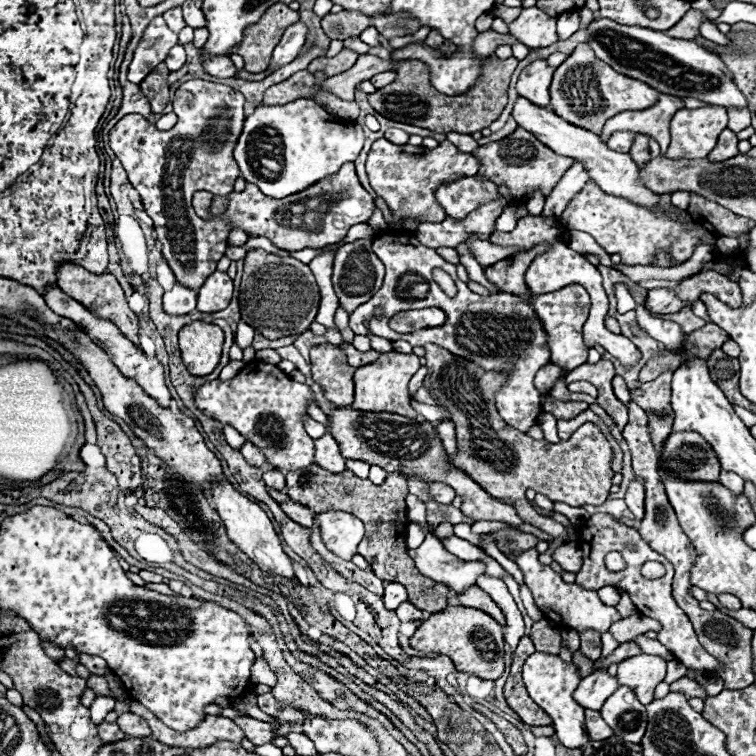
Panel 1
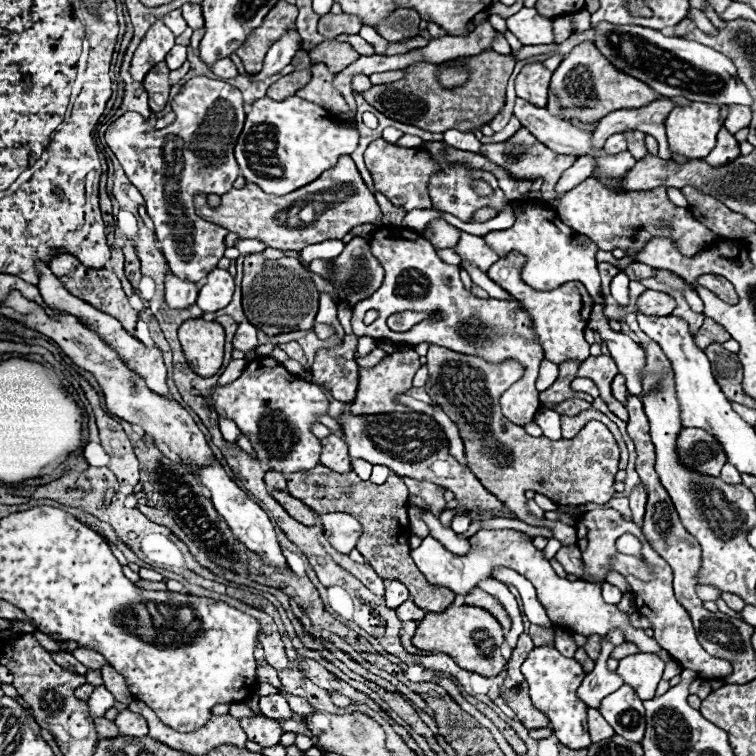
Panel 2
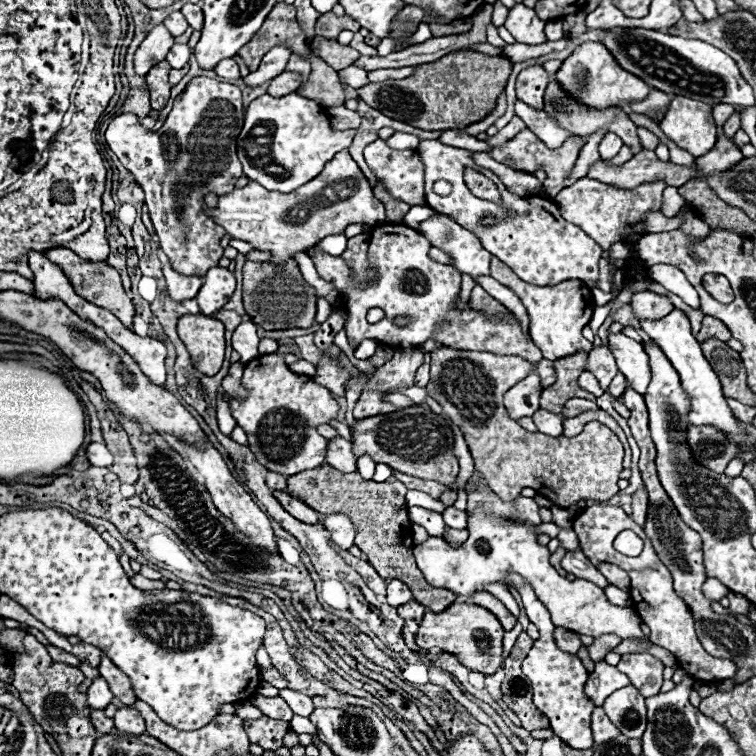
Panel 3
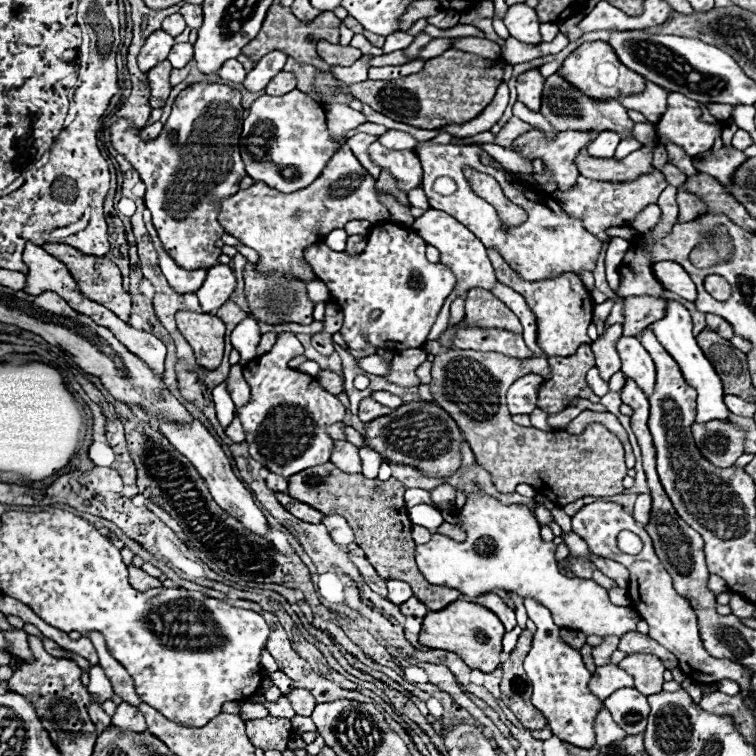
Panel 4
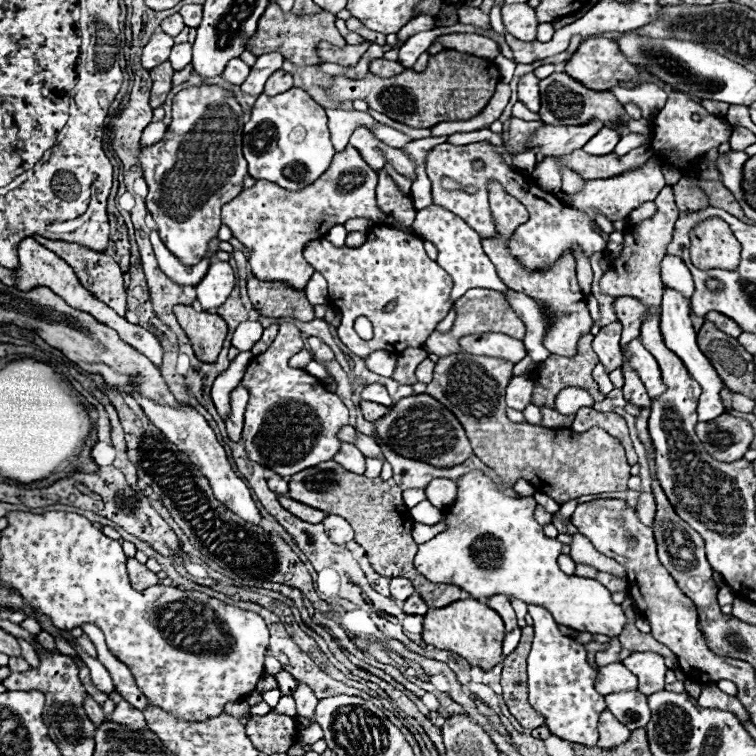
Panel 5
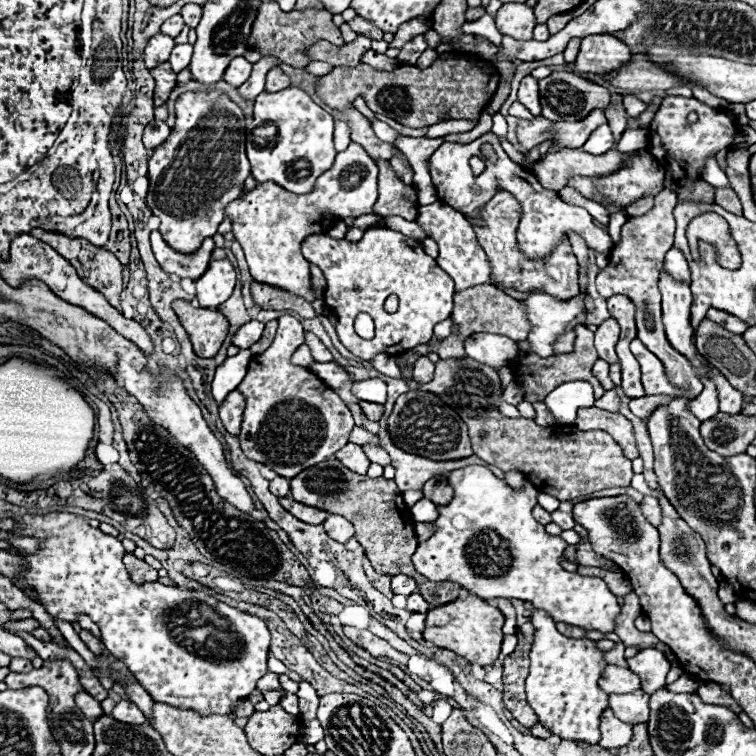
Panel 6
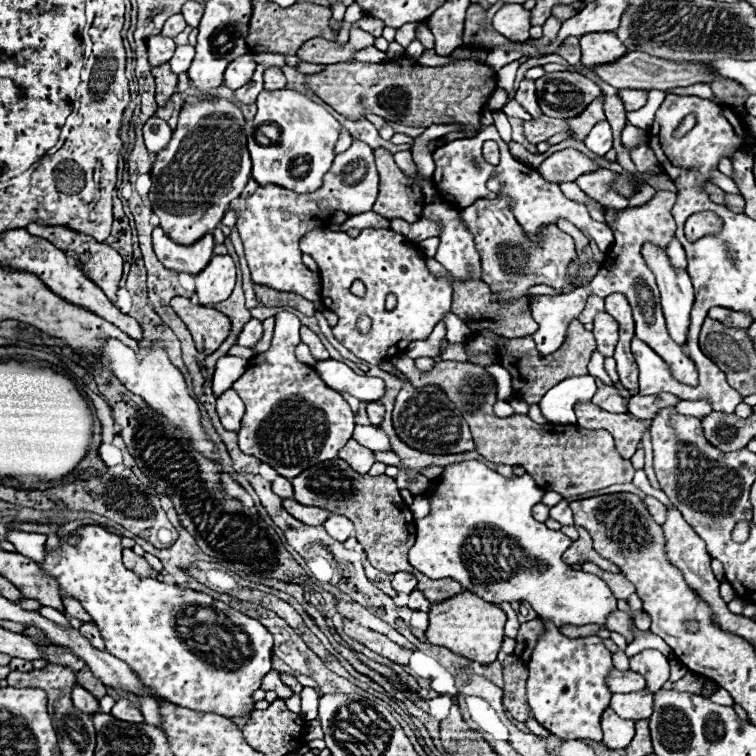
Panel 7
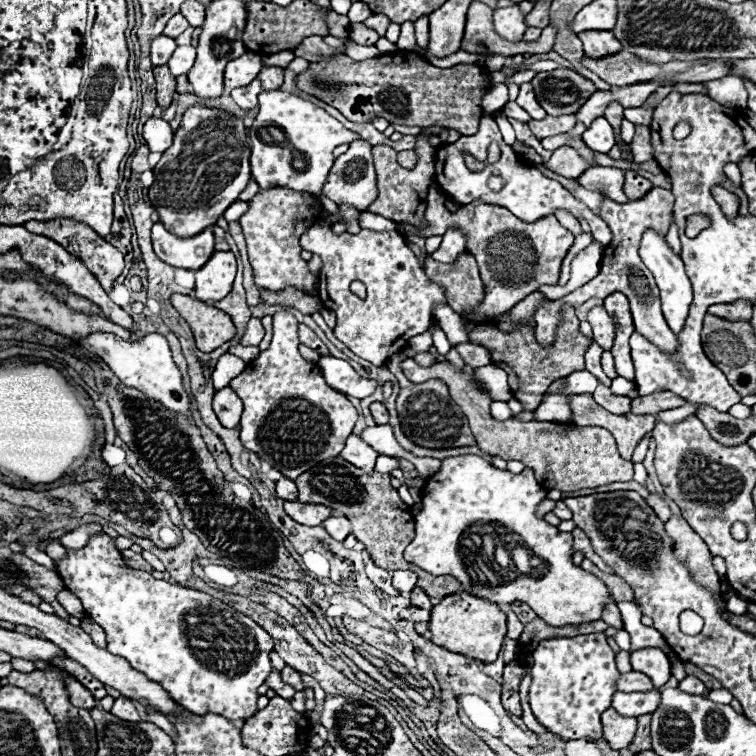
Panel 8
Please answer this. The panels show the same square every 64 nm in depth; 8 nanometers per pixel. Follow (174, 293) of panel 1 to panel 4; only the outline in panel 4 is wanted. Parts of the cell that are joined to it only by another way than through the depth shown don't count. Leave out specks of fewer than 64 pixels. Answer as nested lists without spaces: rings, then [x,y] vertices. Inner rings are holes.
[[[152,222],[145,223],[148,235],[152,238],[156,252],[158,252],[158,262],[162,268],[162,274],[166,276],[166,280],[170,282],[170,286],[178,292],[178,294],[186,294],[186,292],[194,292],[198,290],[198,286],[202,286],[204,278],[206,278],[206,268],[198,268],[198,270],[182,270],[162,248],[162,242],[158,240],[158,234]]]

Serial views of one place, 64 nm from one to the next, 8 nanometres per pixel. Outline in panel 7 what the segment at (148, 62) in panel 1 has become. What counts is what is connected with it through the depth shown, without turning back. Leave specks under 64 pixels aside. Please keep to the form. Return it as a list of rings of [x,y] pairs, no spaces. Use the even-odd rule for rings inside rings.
[[[154,36],[148,40],[148,60],[150,60],[150,66],[160,66],[164,62],[168,62],[172,58],[176,50],[176,44],[172,38],[166,38],[166,36]]]

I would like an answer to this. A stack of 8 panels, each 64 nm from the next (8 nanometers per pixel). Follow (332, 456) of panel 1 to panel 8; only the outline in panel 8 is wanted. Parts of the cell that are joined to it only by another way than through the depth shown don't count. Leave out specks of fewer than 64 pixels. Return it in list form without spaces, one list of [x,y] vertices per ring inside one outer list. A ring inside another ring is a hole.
[[[350,434],[350,438],[346,440],[346,446],[340,452],[340,456],[346,462],[362,468],[364,472],[372,472],[374,470],[374,462],[378,458],[378,452],[372,446],[368,446],[360,436]]]

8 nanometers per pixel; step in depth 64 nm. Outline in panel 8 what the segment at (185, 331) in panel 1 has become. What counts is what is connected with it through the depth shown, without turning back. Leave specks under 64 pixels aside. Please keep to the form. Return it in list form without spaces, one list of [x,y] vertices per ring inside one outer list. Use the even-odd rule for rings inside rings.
[[[172,294],[170,302],[190,324],[196,346],[202,352],[212,352],[230,338],[234,338],[236,326],[232,318],[222,310],[186,294]]]

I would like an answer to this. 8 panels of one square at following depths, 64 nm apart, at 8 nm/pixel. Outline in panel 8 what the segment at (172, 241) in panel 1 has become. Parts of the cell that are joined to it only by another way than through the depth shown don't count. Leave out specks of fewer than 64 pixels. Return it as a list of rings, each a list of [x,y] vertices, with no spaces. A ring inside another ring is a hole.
[[[190,106],[182,116],[180,128],[174,132],[172,146],[162,154],[160,162],[154,166],[154,182],[148,192],[154,208],[160,212],[160,220],[164,222],[164,226],[178,236],[194,236],[200,230],[206,230],[208,226],[216,224],[218,216],[222,216],[224,210],[234,200],[238,200],[240,192],[250,180],[248,158],[248,138],[240,118],[204,106]]]

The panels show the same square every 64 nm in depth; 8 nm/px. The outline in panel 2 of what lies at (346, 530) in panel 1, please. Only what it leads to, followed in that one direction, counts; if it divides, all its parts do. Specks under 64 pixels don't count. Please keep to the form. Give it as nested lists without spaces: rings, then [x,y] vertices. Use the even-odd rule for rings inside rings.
[[[330,512],[322,516],[322,526],[328,536],[328,542],[342,554],[350,554],[354,550],[356,540],[360,538],[362,526],[346,512]]]

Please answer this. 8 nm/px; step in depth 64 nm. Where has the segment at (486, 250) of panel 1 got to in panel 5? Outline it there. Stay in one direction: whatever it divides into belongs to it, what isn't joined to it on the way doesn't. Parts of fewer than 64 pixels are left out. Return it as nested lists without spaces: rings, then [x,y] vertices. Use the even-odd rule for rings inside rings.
[[[428,206],[428,208],[422,208],[418,210],[416,214],[416,220],[412,224],[412,230],[424,238],[424,240],[430,240],[436,244],[438,248],[438,264],[452,276],[454,280],[454,288],[452,288],[452,302],[456,298],[460,298],[466,290],[470,288],[492,288],[492,290],[498,290],[498,292],[510,292],[502,282],[500,278],[496,276],[496,270],[494,270],[494,264],[490,262],[490,258],[484,254],[482,250],[482,244],[480,244],[480,238],[478,234],[466,224],[462,222],[462,218],[454,216],[450,210],[442,208],[442,206]]]

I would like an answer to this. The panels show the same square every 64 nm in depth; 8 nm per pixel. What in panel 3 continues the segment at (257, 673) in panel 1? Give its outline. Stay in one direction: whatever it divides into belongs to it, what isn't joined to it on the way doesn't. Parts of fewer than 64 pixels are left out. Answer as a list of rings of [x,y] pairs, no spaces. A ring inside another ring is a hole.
[[[270,668],[270,670],[260,670],[260,674],[262,674],[262,680],[264,682],[268,682],[268,684],[272,684],[272,686],[276,686],[278,690],[284,690],[284,688],[288,688],[288,682],[286,682],[286,678],[276,670],[276,668]]]

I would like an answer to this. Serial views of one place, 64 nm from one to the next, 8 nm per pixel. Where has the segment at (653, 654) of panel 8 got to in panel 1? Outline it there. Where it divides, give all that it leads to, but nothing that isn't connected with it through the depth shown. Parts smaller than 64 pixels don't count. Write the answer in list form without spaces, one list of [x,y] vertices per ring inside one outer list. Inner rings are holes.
[[[638,654],[618,664],[618,680],[630,686],[642,704],[654,700],[654,688],[664,680],[666,660],[652,654]]]

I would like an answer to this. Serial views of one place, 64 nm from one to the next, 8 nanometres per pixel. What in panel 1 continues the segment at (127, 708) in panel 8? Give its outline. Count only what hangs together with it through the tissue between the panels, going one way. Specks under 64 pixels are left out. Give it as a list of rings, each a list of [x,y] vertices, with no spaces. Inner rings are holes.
[[[124,712],[118,716],[116,724],[120,726],[120,730],[132,738],[144,738],[144,736],[150,736],[150,728],[146,724],[144,718],[138,718],[138,714],[130,714],[130,712]]]

